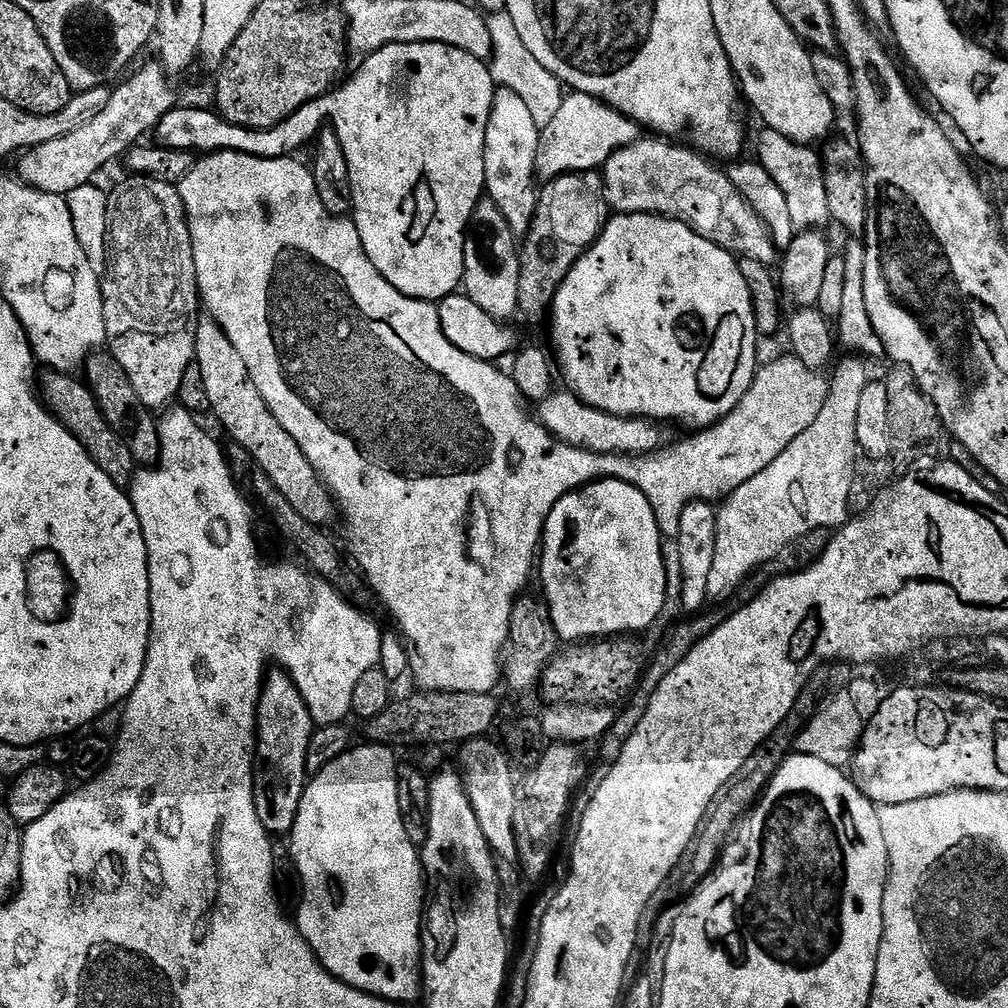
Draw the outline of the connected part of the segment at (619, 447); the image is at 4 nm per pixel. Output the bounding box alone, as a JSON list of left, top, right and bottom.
[537,390,661,455]

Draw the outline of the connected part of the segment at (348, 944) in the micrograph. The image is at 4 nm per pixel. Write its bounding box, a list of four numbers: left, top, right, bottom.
[290,743,426,1006]

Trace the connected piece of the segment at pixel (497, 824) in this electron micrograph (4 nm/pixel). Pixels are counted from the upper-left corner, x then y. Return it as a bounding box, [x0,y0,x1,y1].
[458,738,519,863]

